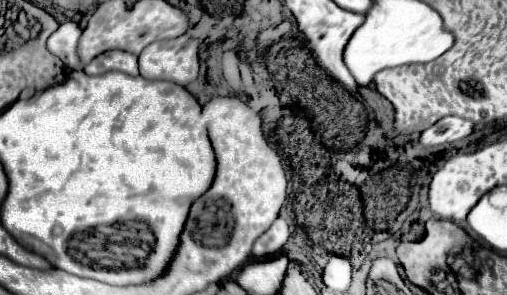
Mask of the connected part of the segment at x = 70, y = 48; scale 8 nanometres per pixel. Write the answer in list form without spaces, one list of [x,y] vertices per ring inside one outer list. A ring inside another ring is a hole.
[[[75,21],[63,23],[47,41],[47,49],[57,55],[67,67],[79,65],[77,59],[77,41],[81,37],[81,29]]]

